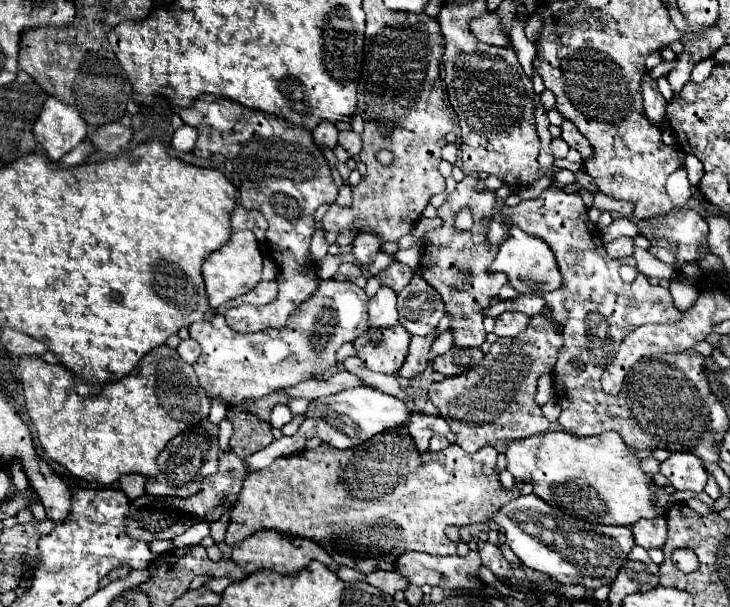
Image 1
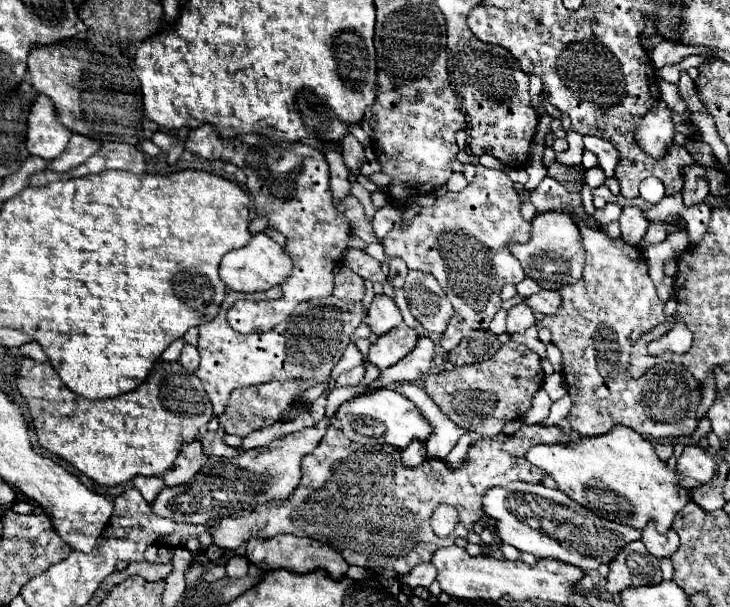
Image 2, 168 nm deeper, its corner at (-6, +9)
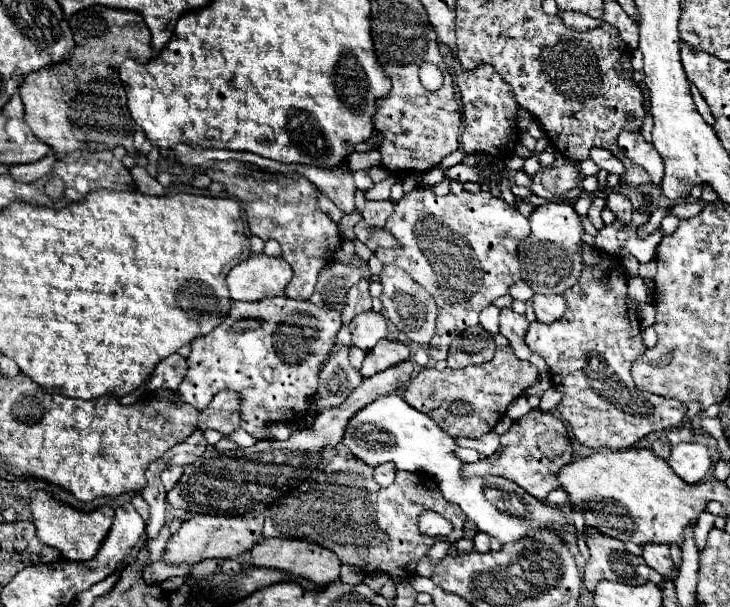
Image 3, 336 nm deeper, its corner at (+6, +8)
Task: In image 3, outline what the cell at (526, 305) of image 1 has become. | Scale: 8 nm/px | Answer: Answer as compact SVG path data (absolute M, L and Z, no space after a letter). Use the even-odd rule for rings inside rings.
M534 294L532 298L532 308L536 314L536 320L542 324L552 324L558 318L564 316L566 312L566 302L562 296L544 296L544 294Z

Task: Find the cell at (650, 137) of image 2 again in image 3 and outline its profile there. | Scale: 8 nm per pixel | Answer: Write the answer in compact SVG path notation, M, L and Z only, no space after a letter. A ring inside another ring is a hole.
M622 130L618 136L618 146L620 150L638 166L642 166L652 182L658 186L662 176L664 176L664 164L662 164L662 156L658 154L658 150L654 148L652 142L646 142L642 132L630 132L630 130Z

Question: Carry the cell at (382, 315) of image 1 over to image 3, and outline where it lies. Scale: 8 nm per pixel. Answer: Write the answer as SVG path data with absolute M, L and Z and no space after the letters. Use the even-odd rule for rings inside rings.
M362 312L354 316L354 320L348 324L352 332L352 344L362 350L372 350L378 340L386 338L386 316L382 312Z

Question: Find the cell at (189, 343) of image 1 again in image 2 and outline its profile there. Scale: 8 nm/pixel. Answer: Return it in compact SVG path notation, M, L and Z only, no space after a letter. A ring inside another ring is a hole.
M184 345L184 349L182 349L182 353L180 353L180 357L178 357L178 363L186 369L186 371L190 371L190 373L194 373L196 369L198 369L198 351L196 351L196 347L192 347L192 345Z

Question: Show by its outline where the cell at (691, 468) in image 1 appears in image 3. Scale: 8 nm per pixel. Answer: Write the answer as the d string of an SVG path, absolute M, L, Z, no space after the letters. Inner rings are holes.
M700 442L678 444L672 448L668 466L688 484L698 484L710 468L710 450Z

